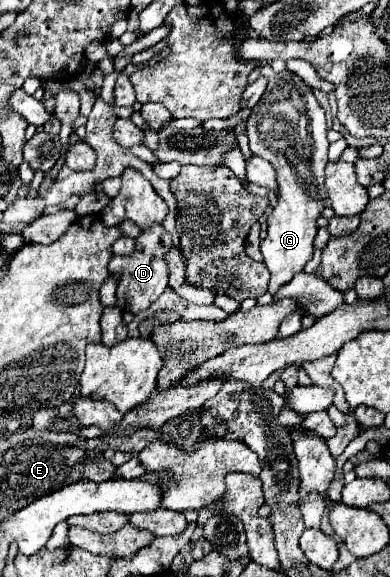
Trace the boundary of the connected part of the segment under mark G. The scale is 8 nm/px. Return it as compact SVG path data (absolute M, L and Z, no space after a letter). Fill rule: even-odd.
M268 73L268 87L264 97L252 107L246 121L246 135L250 151L276 169L278 201L274 211L268 215L268 237L262 241L264 263L270 271L268 293L276 293L280 285L288 283L314 251L316 219L324 209L326 187L324 167L328 163L328 139L326 139L326 117L324 109L316 101L312 89L294 73Z

